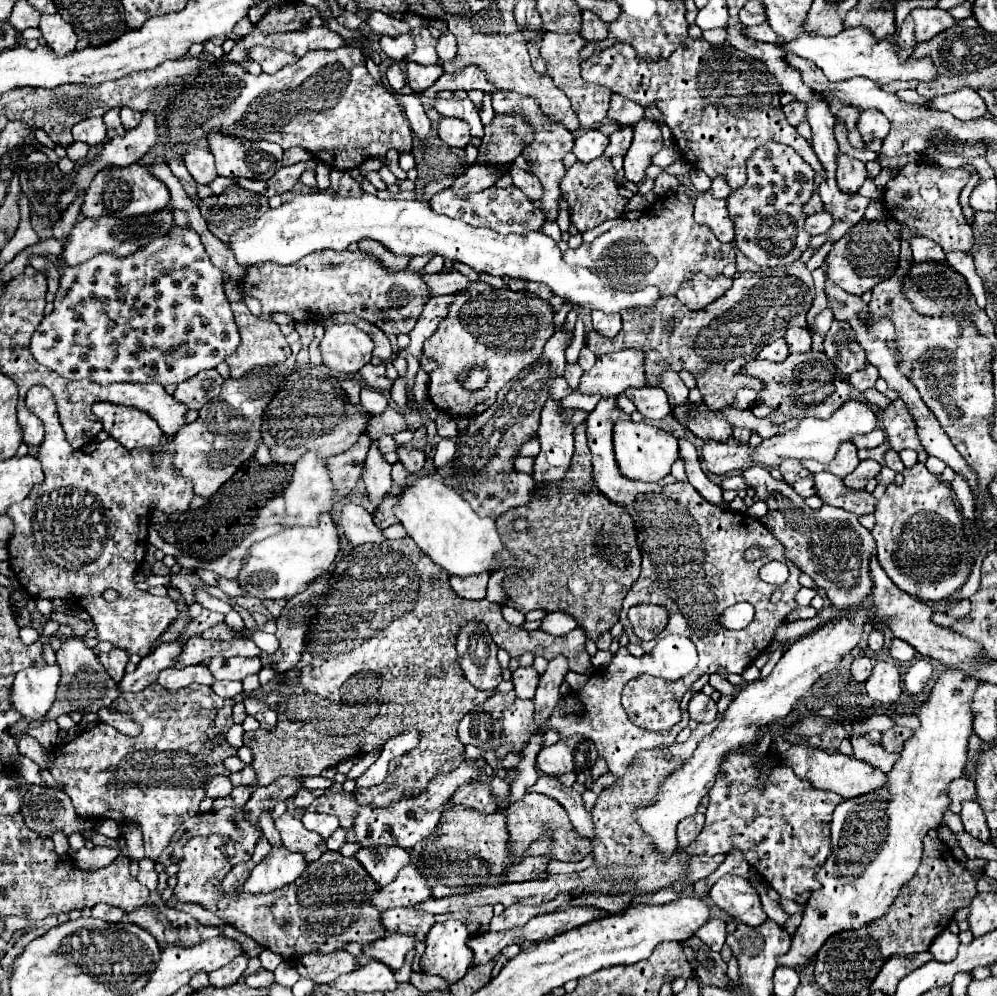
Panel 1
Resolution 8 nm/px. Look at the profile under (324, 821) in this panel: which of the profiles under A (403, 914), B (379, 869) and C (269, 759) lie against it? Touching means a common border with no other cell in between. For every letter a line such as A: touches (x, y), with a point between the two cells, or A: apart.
A: apart
B: apart
C: apart

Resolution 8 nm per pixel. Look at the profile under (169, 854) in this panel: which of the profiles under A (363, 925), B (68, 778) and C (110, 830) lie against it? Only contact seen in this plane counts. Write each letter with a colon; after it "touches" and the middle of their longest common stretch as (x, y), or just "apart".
A: touches (195, 836)
B: touches (174, 833)
C: apart

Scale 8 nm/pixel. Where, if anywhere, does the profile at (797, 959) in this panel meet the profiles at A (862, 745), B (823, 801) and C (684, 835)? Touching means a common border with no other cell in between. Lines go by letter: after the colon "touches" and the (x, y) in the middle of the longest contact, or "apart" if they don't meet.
A: touches (894, 763)
B: touches (830, 853)
C: apart

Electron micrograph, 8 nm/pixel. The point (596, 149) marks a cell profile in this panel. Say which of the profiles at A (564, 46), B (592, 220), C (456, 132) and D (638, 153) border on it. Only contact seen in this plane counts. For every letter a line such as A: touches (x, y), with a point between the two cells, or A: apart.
A: touches (588, 128)
B: touches (591, 160)
C: apart
D: apart

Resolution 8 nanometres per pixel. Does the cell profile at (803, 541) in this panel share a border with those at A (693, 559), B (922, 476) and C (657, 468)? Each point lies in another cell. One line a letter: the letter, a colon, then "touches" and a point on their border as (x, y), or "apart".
A: touches (783, 549)
B: touches (874, 541)
C: apart

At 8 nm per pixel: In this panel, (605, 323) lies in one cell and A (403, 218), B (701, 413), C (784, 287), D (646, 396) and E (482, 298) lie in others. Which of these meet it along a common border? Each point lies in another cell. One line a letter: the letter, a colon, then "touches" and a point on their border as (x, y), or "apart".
A: touches (605, 312)
B: apart
C: touches (613, 336)
D: apart
E: apart

